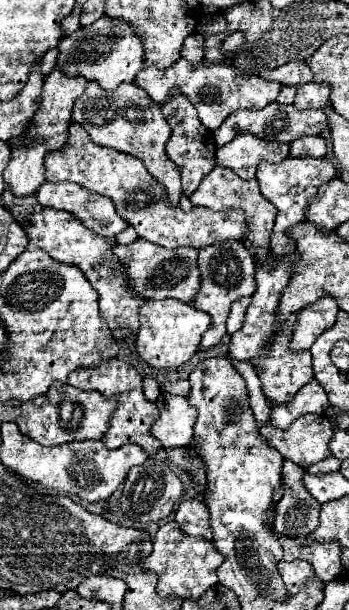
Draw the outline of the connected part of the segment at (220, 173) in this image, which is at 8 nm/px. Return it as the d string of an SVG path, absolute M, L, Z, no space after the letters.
M215 167L211 171L211 175L207 175L207 179L203 179L203 183L199 185L199 189L195 191L195 195L189 197L193 207L207 207L213 211L225 211L225 209L241 209L245 213L245 223L247 223L247 235L243 237L243 245L245 249L253 255L255 263L263 263L263 267L269 267L269 263L273 263L273 253L271 253L271 245L269 245L269 235L273 231L275 225L275 215L277 209L273 207L271 201L267 201L261 191L259 191L259 183L257 179L251 181L243 181L239 179L233 171L227 171L223 167Z

